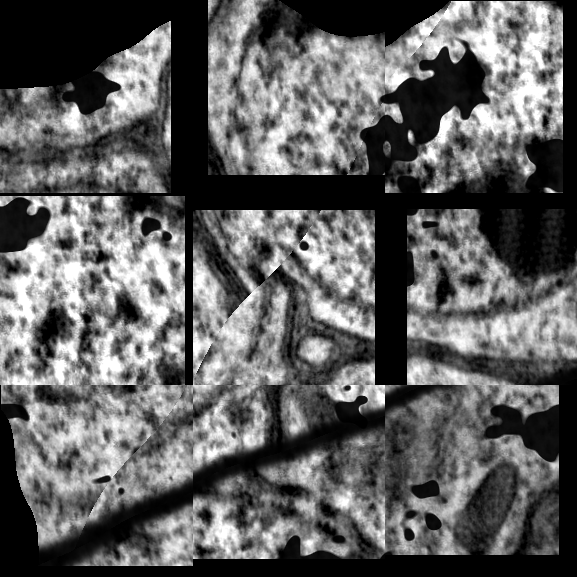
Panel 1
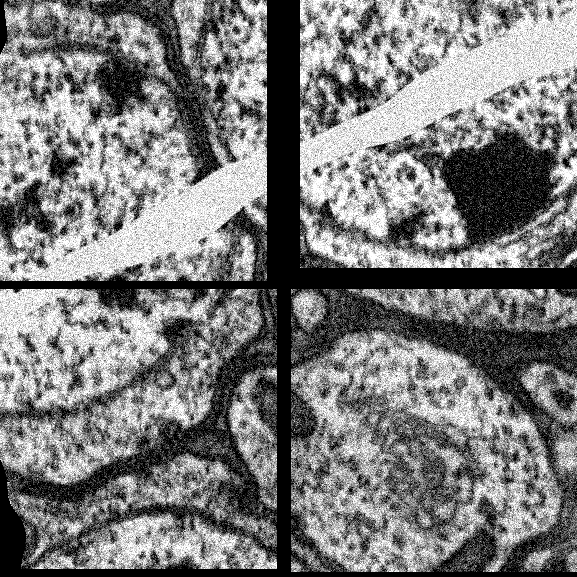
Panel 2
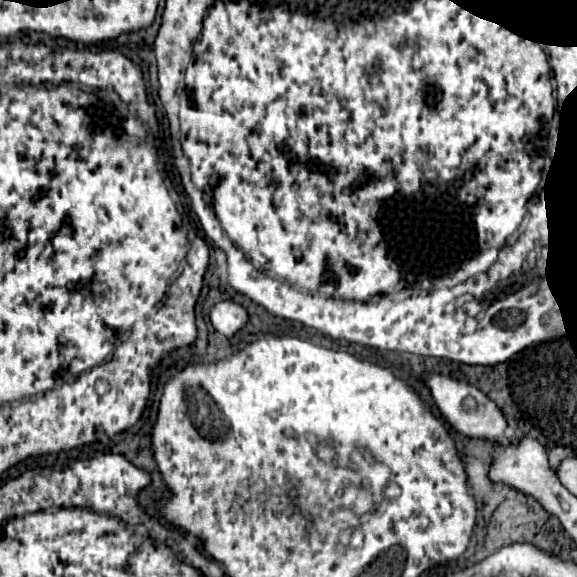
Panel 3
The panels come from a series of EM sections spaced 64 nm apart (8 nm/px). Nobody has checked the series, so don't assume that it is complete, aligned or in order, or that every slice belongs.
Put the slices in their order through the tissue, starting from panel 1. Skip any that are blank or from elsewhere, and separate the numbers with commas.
1, 3, 2

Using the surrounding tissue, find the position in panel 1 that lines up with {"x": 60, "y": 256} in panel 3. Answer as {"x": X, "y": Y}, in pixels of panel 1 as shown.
{"x": 124, "y": 343}

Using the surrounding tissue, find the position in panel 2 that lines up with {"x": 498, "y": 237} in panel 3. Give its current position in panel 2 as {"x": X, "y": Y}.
{"x": 570, "y": 185}

